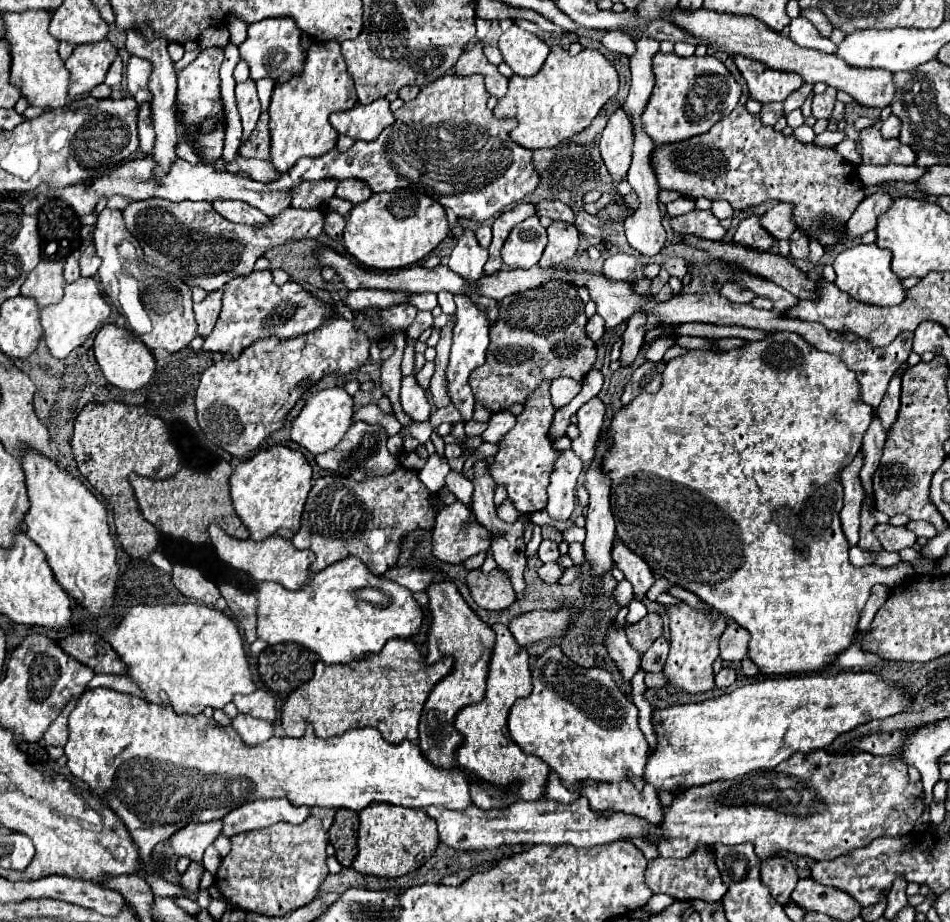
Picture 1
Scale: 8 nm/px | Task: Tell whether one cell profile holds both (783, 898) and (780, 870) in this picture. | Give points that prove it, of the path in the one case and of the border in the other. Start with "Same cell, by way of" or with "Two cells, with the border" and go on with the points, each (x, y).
Same cell, by way of (786, 892), (777, 886)

